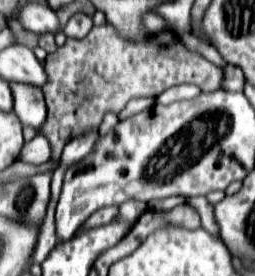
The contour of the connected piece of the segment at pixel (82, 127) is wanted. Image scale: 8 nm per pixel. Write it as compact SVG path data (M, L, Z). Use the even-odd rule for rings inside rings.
M109 22L93 26L81 40L67 38L61 48L47 54L45 66L51 82L43 86L49 114L41 132L51 142L53 158L61 156L63 146L71 138L99 130L107 112L119 114L133 98L155 98L179 84L195 84L203 92L215 92L225 80L223 68L189 50L171 30L161 30L141 40L127 40Z

